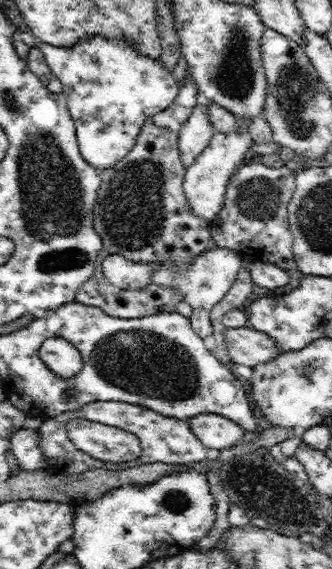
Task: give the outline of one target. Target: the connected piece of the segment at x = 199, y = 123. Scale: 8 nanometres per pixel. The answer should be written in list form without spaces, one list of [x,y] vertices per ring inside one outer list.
[[[201,101],[192,110],[190,117],[180,129],[178,135],[178,148],[182,165],[187,168],[196,161],[203,149],[210,143],[216,131],[210,123],[207,112],[208,101]]]

